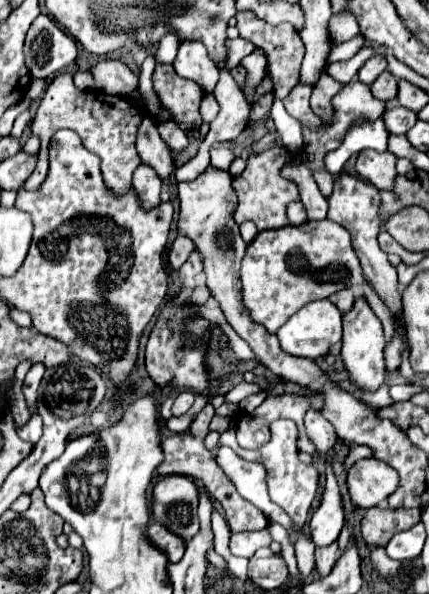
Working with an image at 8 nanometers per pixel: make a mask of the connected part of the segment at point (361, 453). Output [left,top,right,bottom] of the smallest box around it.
[344,443,373,469]

